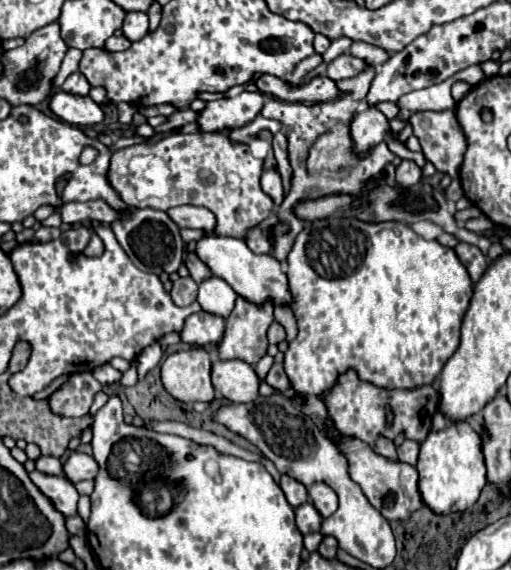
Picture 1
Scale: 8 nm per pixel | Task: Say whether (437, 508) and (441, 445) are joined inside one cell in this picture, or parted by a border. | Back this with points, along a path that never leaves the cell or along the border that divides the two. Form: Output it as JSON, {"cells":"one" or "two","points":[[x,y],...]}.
{"cells":"one","points":[[444,501]]}

